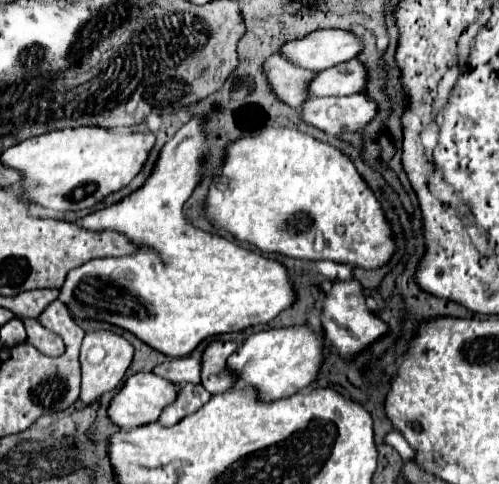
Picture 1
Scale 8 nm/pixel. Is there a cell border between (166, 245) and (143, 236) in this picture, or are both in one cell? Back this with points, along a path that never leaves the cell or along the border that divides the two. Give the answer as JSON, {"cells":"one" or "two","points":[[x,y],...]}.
{"cells":"one","points":[[155,239]]}

